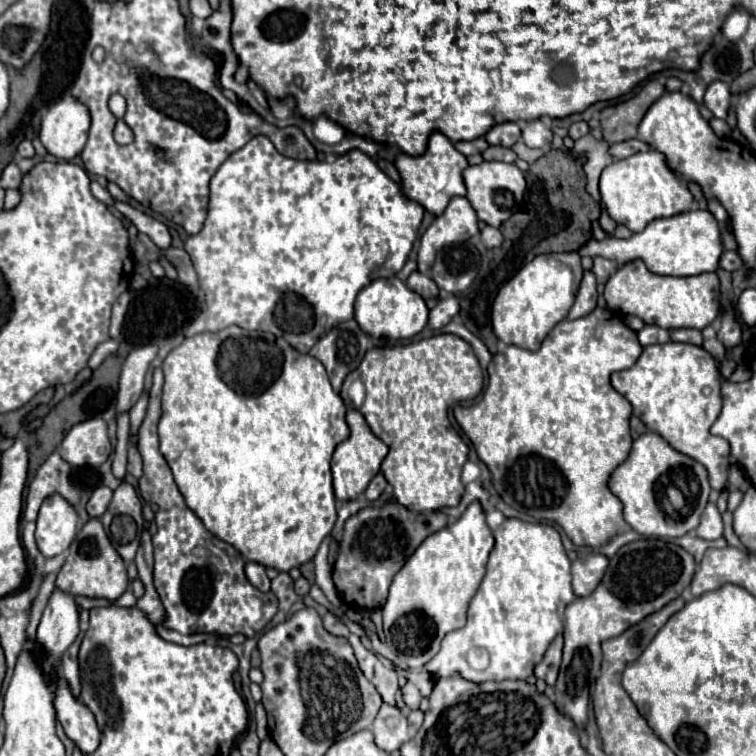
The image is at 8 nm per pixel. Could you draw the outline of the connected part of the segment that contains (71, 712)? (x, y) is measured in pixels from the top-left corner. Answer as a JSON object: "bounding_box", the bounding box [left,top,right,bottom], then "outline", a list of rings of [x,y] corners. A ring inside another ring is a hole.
{"bounding_box":[54,675,100,755],"outline":[[[60,675],[56,683],[56,699],[54,699],[56,717],[62,723],[66,735],[82,749],[82,753],[90,755],[100,743],[100,731],[92,711],[72,693],[68,681]]]}

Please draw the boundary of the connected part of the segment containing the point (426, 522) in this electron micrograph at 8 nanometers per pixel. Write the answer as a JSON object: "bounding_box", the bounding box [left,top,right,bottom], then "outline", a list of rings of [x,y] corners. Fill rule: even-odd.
{"bounding_box":[334,503,448,609],"outline":[[[386,503],[382,507],[366,507],[362,511],[358,511],[356,515],[352,515],[346,525],[344,525],[344,533],[340,539],[340,553],[336,557],[334,563],[334,583],[338,593],[344,597],[344,601],[348,603],[356,603],[362,609],[374,609],[374,607],[382,607],[386,603],[388,597],[388,587],[392,583],[394,573],[398,573],[402,569],[402,565],[406,563],[406,559],[418,549],[418,545],[432,533],[436,533],[438,529],[442,529],[448,523],[448,517],[442,511],[434,511],[430,515],[426,513],[412,513],[406,507],[398,505],[398,503]]]}

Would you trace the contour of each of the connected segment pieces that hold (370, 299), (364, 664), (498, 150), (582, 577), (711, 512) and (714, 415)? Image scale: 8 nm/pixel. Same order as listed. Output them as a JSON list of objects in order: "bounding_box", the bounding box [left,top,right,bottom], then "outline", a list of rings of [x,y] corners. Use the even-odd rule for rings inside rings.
[{"bounding_box":[354,277,428,339],"outline":[[[388,277],[388,279],[376,279],[368,287],[364,287],[358,293],[356,299],[356,313],[354,319],[366,333],[372,337],[390,337],[390,339],[410,339],[418,335],[426,323],[428,323],[428,305],[422,295],[414,293],[412,289],[406,287],[404,281],[398,277]]]},{"bounding_box":[348,635,398,705],"outline":[[[350,635],[348,641],[354,647],[354,653],[358,657],[362,673],[366,673],[366,677],[370,679],[370,683],[378,689],[378,693],[382,695],[384,703],[396,705],[396,691],[398,691],[398,675],[396,675],[396,671],[390,671],[378,659],[378,655],[374,655],[372,651],[368,651],[362,645],[362,641],[360,641],[358,635]]]},{"bounding_box":[482,145,516,163],"outline":[[[490,145],[482,157],[486,161],[506,161],[506,163],[514,163],[516,161],[516,153],[508,147],[502,147],[502,145]]]},{"bounding_box":[572,553,608,597],"outline":[[[590,553],[584,559],[572,563],[572,589],[578,597],[590,595],[602,579],[608,565],[608,557],[602,553]]]},{"bounding_box":[696,503,724,539],"outline":[[[708,503],[704,513],[702,513],[702,521],[696,529],[696,535],[702,539],[720,539],[722,531],[724,531],[722,515],[714,503]]]},{"bounding_box":[612,341,730,491],"outline":[[[674,341],[662,345],[648,345],[644,347],[634,367],[612,375],[612,385],[624,397],[628,393],[634,415],[650,431],[656,431],[670,447],[686,453],[688,457],[694,457],[708,469],[712,489],[722,491],[726,487],[730,445],[726,439],[710,433],[710,427],[720,415],[722,399],[718,365],[706,349],[700,349],[692,343]]]}]

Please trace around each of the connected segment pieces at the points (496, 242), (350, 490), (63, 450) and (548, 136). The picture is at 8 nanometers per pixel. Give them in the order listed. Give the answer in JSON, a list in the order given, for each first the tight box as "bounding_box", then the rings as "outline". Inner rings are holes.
[{"bounding_box":[481,225,503,249],"outline":[[[486,225],[481,230],[481,240],[488,249],[499,247],[503,243],[503,235],[498,228]]]},{"bounding_box":[332,409,388,501],"outline":[[[350,409],[346,415],[346,423],[350,427],[350,437],[346,441],[342,441],[332,457],[332,475],[334,475],[334,493],[338,501],[352,501],[358,495],[362,495],[368,487],[368,483],[374,479],[374,475],[380,471],[380,465],[384,461],[384,457],[388,455],[388,445],[384,445],[366,425],[364,417]]]},{"bounding_box":[60,417,110,467],"outline":[[[102,417],[76,423],[60,443],[60,455],[74,467],[96,467],[110,455],[108,425]]]},{"bounding_box":[522,119,552,149],"outline":[[[540,119],[526,121],[522,123],[522,139],[530,147],[548,149],[548,145],[552,143],[552,131]]]}]

